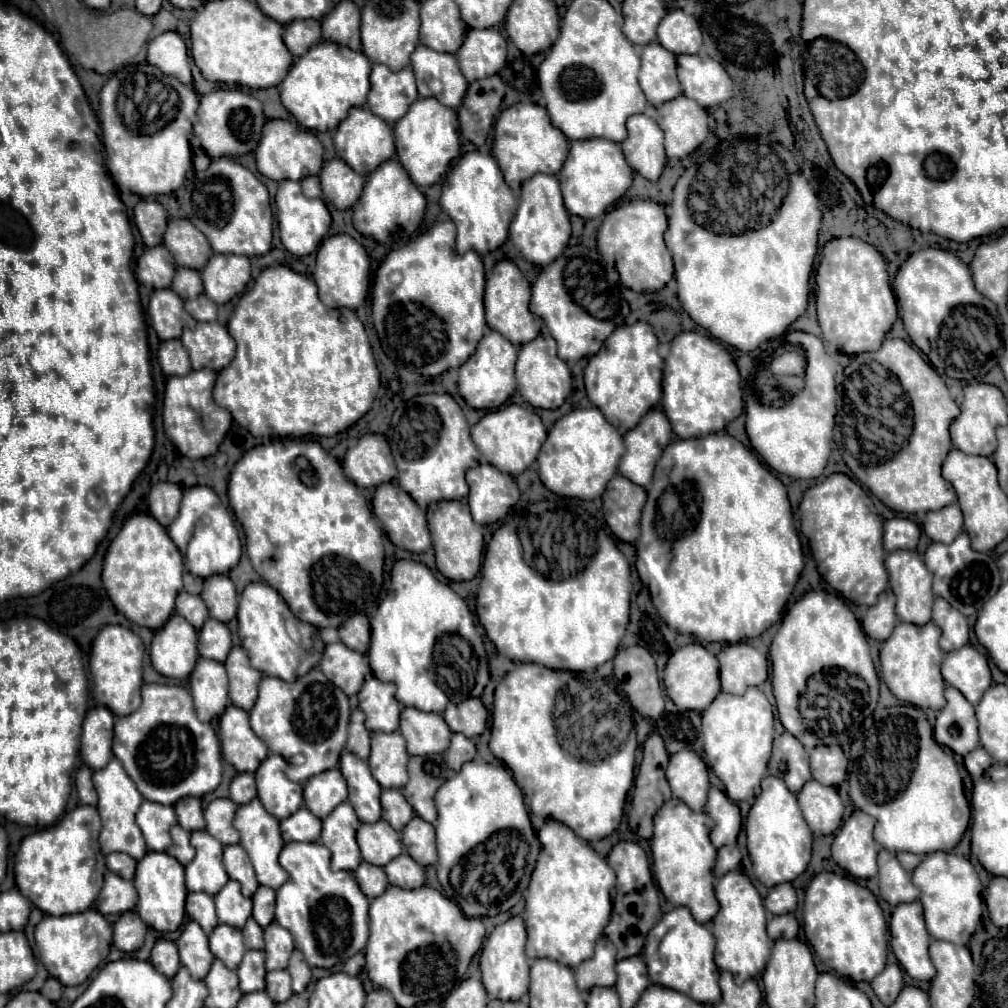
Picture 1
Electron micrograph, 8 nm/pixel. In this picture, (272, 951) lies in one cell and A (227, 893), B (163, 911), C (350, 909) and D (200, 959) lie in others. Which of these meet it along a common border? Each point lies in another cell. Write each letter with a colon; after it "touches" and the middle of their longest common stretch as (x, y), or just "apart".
A: apart
B: apart
C: touches (287, 929)
D: apart

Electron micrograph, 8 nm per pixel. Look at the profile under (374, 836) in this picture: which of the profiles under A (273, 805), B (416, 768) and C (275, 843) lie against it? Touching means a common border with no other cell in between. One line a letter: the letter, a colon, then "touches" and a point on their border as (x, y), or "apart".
A: apart
B: apart
C: apart

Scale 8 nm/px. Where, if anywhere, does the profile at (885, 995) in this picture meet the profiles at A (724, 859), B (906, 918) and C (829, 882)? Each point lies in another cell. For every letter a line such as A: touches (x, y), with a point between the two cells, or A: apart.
A: apart
B: touches (899, 965)
C: touches (878, 973)

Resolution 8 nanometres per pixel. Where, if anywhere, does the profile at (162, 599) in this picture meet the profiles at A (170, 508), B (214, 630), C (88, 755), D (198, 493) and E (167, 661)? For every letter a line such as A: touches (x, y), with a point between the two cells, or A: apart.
A: touches (157, 520)
B: apart
C: apart
D: touches (176, 546)
E: touches (165, 622)

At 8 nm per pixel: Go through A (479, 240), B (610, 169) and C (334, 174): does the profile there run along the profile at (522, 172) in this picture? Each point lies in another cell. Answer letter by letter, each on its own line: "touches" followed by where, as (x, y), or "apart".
A: touches (503, 176)
B: touches (565, 158)
C: apart

